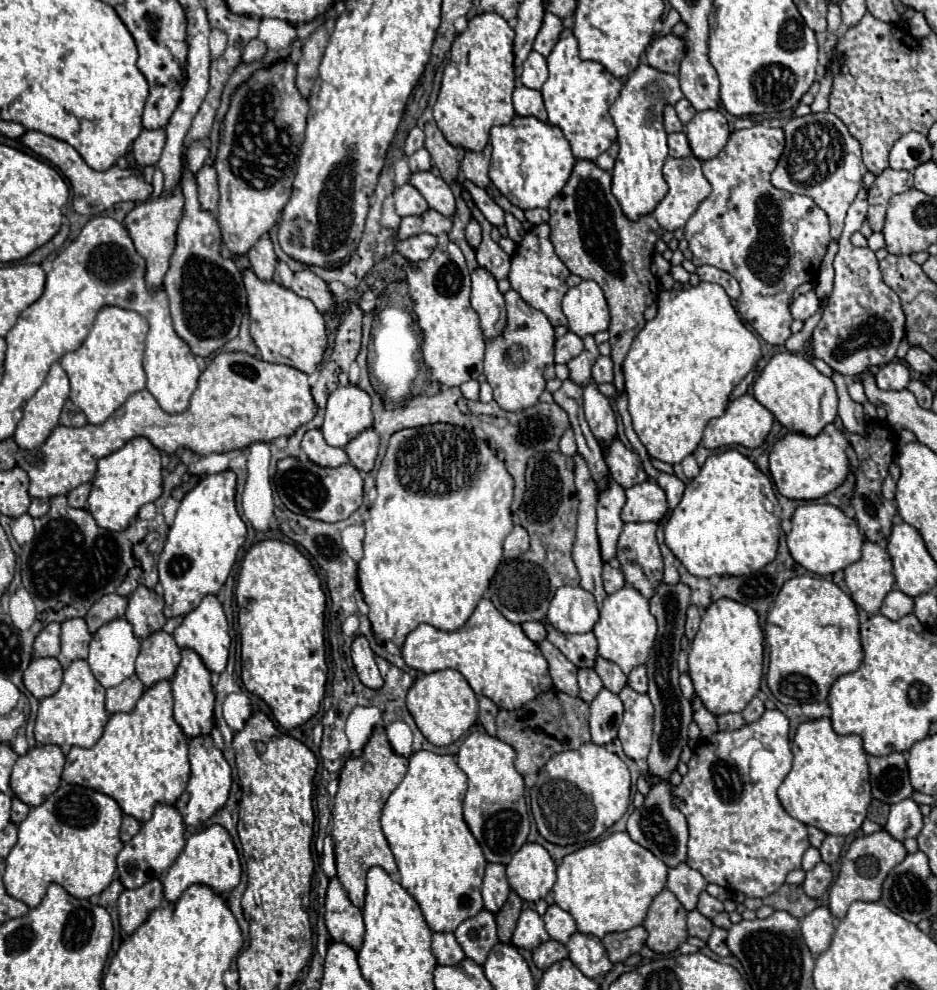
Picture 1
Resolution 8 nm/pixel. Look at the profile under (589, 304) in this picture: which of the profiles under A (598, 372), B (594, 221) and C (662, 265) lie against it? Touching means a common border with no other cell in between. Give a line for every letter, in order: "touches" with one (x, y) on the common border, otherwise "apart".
A: apart
B: touches (604, 296)
C: apart

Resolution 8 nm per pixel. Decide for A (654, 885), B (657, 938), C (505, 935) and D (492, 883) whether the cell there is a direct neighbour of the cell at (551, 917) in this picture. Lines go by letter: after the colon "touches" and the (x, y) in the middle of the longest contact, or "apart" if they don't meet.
A: touches (569, 913)
B: apart
C: apart
D: apart

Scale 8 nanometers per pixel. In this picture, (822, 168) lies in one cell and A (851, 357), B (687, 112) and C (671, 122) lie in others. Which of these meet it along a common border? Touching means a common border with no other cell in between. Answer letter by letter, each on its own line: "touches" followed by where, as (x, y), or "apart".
A: touches (847, 212)
B: apart
C: apart

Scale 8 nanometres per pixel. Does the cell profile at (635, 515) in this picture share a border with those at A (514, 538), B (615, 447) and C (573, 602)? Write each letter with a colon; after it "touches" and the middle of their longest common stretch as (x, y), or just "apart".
A: apart
B: touches (636, 484)
C: apart

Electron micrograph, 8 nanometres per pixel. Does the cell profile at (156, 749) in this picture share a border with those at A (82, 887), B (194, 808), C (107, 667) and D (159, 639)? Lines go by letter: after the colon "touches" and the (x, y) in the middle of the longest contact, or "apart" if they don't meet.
A: touches (97, 791)
B: touches (189, 774)
C: apart
D: touches (157, 681)

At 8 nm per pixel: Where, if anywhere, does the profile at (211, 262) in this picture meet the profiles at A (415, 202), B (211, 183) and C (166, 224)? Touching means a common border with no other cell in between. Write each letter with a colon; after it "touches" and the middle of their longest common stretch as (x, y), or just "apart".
A: apart
B: touches (199, 198)
C: touches (175, 233)

